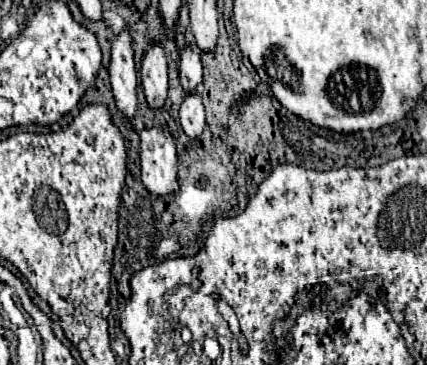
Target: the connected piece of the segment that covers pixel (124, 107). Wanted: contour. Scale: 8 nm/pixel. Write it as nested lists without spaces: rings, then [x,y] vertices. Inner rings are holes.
[[[122,33],[112,43],[112,61],[110,61],[110,87],[116,99],[118,111],[130,121],[130,127],[136,131],[132,119],[138,115],[136,109],[136,67],[134,51],[130,45],[130,35]]]

